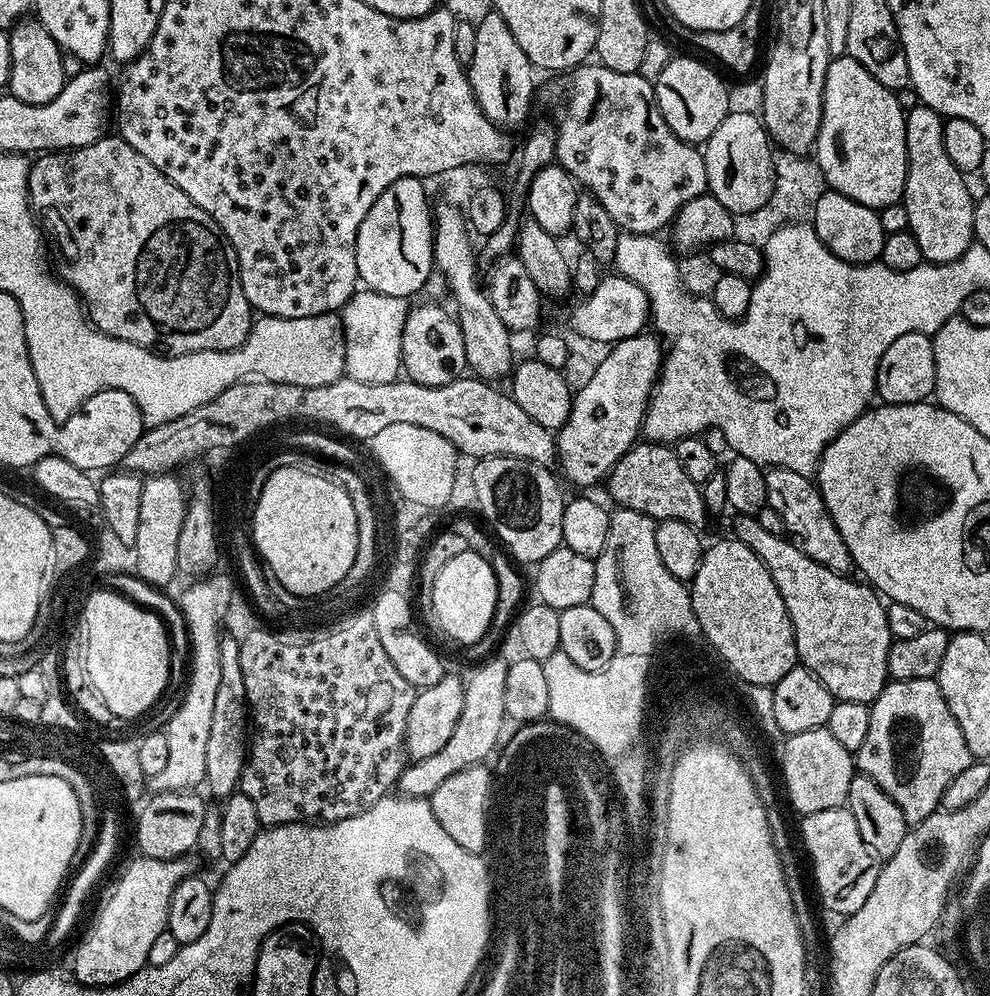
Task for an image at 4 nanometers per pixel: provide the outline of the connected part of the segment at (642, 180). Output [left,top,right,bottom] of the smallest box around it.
[555,62,708,236]

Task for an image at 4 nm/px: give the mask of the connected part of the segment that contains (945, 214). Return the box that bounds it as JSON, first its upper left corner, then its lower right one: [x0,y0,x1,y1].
[903,103,974,264]

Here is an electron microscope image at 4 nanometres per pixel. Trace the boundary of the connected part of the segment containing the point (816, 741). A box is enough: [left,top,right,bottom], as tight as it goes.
[780,727,854,815]

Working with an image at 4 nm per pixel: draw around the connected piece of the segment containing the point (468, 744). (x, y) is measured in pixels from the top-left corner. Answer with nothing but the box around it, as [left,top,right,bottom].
[398,658,508,798]

